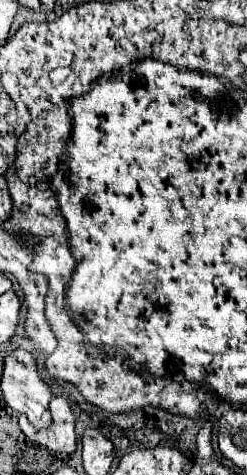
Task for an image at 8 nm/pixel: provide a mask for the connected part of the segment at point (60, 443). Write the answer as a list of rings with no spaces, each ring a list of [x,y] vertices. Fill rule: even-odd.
[[[62,395],[52,397],[50,411],[54,417],[54,423],[50,429],[34,429],[26,417],[20,417],[20,429],[26,435],[26,439],[46,447],[48,451],[60,453],[60,455],[72,455],[76,451],[76,433],[74,433],[74,415],[70,411],[68,399]]]

